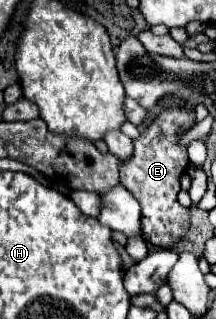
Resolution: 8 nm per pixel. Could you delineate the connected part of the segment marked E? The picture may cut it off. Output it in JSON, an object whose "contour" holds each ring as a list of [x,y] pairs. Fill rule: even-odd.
{"contour":[[[167,106],[161,114],[155,116],[155,120],[141,132],[141,136],[137,140],[133,140],[133,154],[129,160],[125,160],[119,168],[121,174],[121,184],[137,198],[137,202],[141,204],[141,232],[145,242],[151,242],[153,246],[161,246],[161,248],[173,248],[189,230],[189,210],[183,208],[177,202],[177,194],[179,194],[179,180],[181,174],[185,174],[187,166],[189,166],[189,156],[187,156],[187,146],[181,144],[181,138],[197,124],[195,118],[195,110],[191,106]]]}

